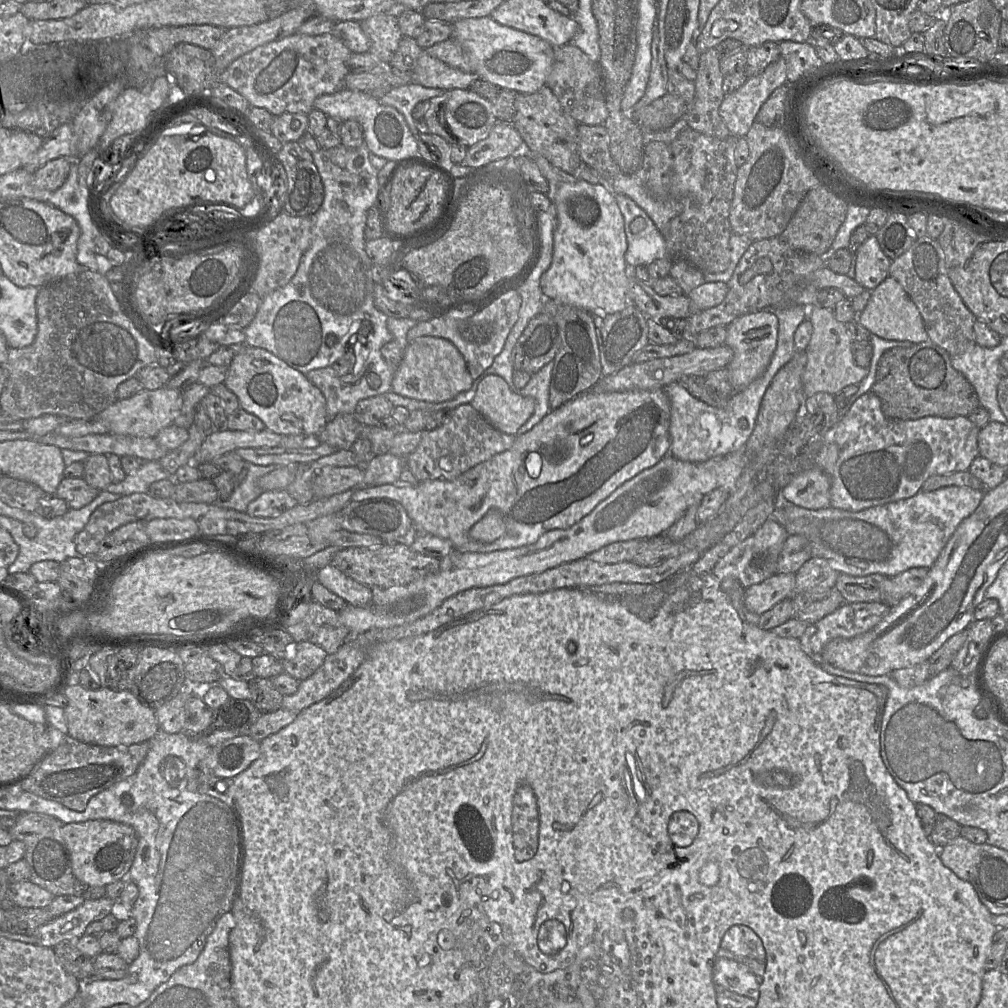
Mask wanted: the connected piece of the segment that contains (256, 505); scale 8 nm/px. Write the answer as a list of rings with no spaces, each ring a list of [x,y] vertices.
[[[286,489],[263,491],[249,503],[246,513],[252,517],[276,517],[296,505]]]

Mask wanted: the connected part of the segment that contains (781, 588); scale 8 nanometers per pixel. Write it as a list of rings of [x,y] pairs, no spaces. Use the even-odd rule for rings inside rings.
[[[795,573],[775,574],[745,589],[744,603],[749,612],[760,615],[777,603],[795,595]]]

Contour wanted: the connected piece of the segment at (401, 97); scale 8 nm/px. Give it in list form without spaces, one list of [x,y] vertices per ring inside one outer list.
[[[409,83],[392,88],[379,100],[384,105],[394,107],[404,116],[411,133],[418,143],[420,132],[412,116],[412,111],[419,102],[442,95],[444,91],[439,88],[428,88],[416,83]]]

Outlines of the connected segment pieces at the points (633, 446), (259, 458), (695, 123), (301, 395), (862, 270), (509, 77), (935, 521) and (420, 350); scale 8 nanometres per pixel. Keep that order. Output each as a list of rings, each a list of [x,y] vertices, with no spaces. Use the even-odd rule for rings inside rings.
[[[665,389],[655,390],[631,390],[625,392],[597,393],[588,390],[567,401],[560,407],[551,410],[538,424],[525,434],[515,436],[513,445],[506,451],[498,453],[465,473],[461,474],[454,480],[425,480],[419,481],[416,485],[401,480],[393,484],[383,484],[377,486],[358,486],[354,489],[351,500],[354,502],[363,501],[371,498],[388,498],[400,503],[410,517],[413,527],[419,533],[428,533],[434,536],[449,540],[455,550],[461,552],[492,552],[497,550],[514,549],[536,543],[537,540],[545,533],[554,529],[568,529],[583,517],[588,515],[601,501],[607,498],[622,484],[657,464],[670,451],[670,400]],[[559,451],[558,459],[554,457],[554,452]],[[491,509],[498,510],[504,517],[506,531],[493,542],[482,543],[473,540],[469,536],[470,529],[481,520]]]
[[[319,443],[314,448],[259,447],[238,448],[233,451],[246,463],[257,465],[287,466],[315,461],[332,454],[336,449],[326,443]]]
[[[715,48],[699,55],[696,74],[695,96],[693,102],[688,105],[684,119],[694,131],[725,139],[731,134],[719,115],[719,108],[725,96],[722,90],[724,76],[720,71],[720,60]]]
[[[246,345],[233,357],[224,384],[238,397],[240,408],[257,416],[274,433],[318,435],[328,422],[321,390],[305,374],[266,349]]]
[[[869,235],[856,252],[855,281],[872,291],[889,275],[892,263],[880,248],[875,235]]]
[[[490,16],[452,22],[451,37],[460,44],[479,78],[522,94],[535,93],[546,85],[554,62],[554,47],[540,37],[501,25]]]
[[[947,486],[929,492],[920,491],[907,499],[856,512],[832,506],[810,510],[782,501],[780,497],[772,517],[786,529],[789,536],[801,535],[807,538],[812,558],[826,559],[829,565],[840,574],[851,576],[881,574],[885,577],[893,577],[910,568],[932,567],[960,523],[978,508],[984,494],[983,491],[965,486]]]
[[[421,336],[408,343],[394,373],[391,390],[407,398],[438,403],[469,390],[473,381],[462,354],[453,343],[440,337]]]

